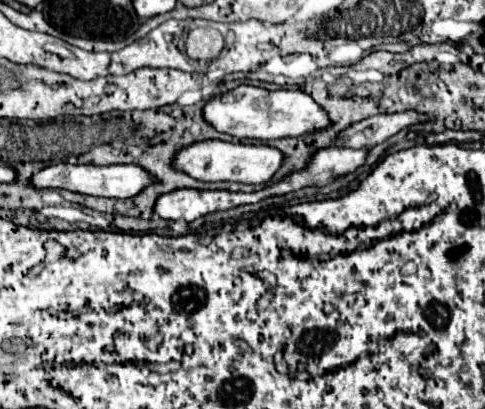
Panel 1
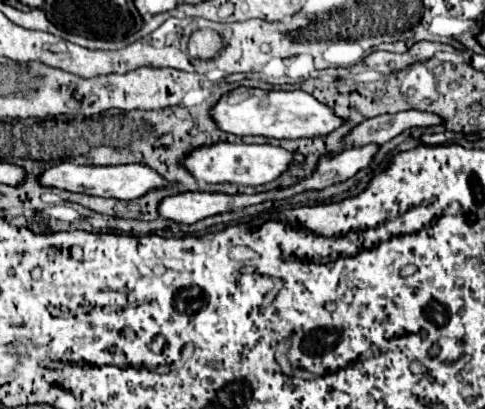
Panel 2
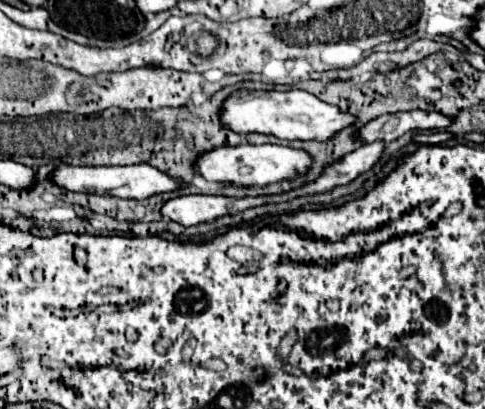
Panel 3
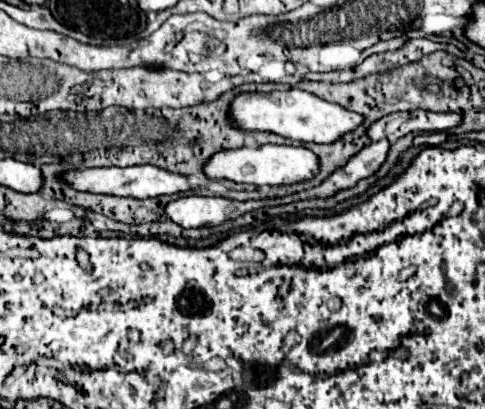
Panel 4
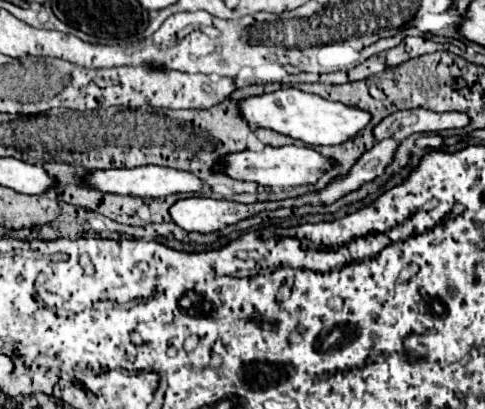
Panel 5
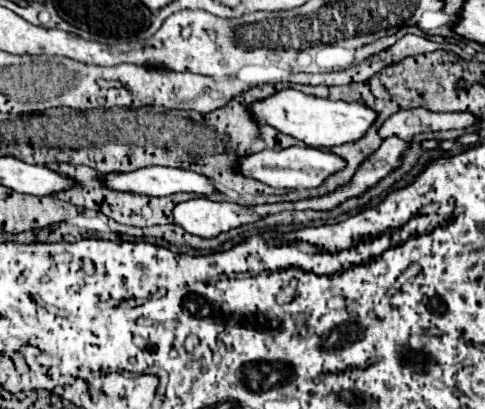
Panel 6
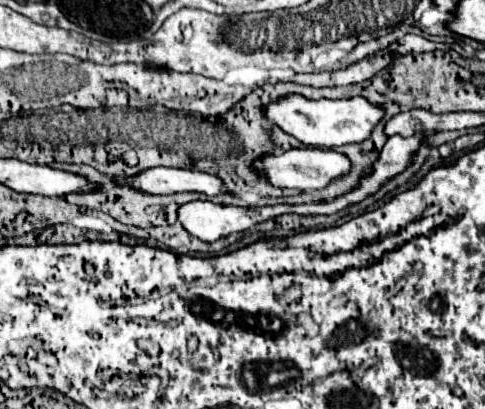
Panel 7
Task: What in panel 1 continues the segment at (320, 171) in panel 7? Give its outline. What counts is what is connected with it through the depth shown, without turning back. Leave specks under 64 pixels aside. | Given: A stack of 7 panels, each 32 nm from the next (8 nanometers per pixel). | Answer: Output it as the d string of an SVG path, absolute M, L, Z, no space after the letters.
M208 140L208 142L192 144L190 148L184 148L176 156L174 168L186 172L192 178L204 180L204 182L238 180L238 182L248 182L248 184L264 184L280 168L280 152L276 148L270 148L270 146Z

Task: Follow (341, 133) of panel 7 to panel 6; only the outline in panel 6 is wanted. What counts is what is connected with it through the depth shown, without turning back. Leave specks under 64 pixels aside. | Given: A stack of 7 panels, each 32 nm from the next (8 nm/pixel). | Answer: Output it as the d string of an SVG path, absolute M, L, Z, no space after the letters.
M280 90L278 94L272 94L264 100L254 100L248 106L248 114L258 124L266 124L276 128L282 134L288 134L296 140L302 140L306 146L312 148L330 148L338 144L346 144L352 140L358 140L366 134L368 126L374 122L376 112L364 106L362 102L332 102L326 98L316 98L298 90Z

